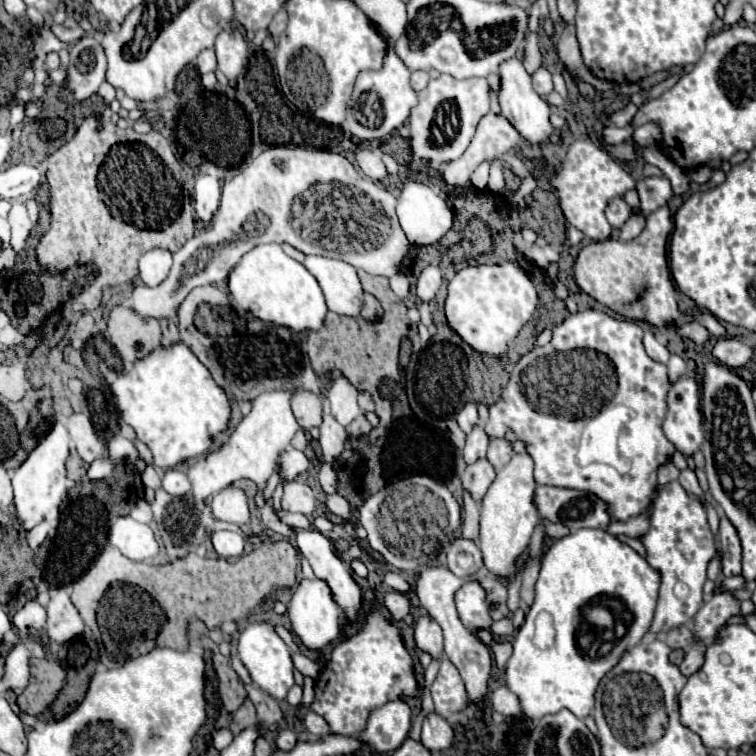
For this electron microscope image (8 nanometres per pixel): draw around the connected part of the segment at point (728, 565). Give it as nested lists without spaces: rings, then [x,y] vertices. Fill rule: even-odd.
[[[721,518],[719,540],[721,540],[721,574],[725,578],[741,574],[741,542],[737,530],[727,518]]]

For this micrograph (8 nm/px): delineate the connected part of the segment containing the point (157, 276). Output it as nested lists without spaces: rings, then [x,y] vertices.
[[[149,250],[139,260],[139,278],[145,286],[161,284],[171,270],[171,254],[167,250]]]

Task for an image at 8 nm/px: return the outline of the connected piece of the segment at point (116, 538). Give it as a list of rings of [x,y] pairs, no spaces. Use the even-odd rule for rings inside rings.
[[[121,516],[113,522],[109,530],[109,542],[119,548],[127,558],[137,562],[153,560],[159,552],[153,530],[147,524],[133,520],[131,516]]]

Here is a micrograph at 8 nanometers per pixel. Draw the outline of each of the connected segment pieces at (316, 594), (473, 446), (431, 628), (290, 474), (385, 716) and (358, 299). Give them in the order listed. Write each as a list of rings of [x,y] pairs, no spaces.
[[[303,578],[295,592],[293,598],[289,602],[289,620],[291,620],[291,630],[295,632],[295,636],[301,640],[301,644],[309,650],[323,650],[327,644],[331,644],[333,640],[339,638],[341,634],[341,626],[339,626],[339,608],[331,598],[331,590],[329,586],[319,580],[307,580]]]
[[[477,424],[473,428],[473,432],[467,436],[467,444],[463,448],[463,460],[465,460],[465,464],[473,464],[475,460],[485,458],[487,446],[489,446],[489,438],[487,438],[487,434],[483,430],[483,424]]]
[[[421,616],[415,622],[415,644],[419,650],[427,652],[433,660],[439,660],[443,654],[443,634],[441,626],[429,616]]]
[[[287,448],[281,458],[279,458],[279,466],[281,466],[281,478],[291,482],[295,480],[295,476],[303,470],[309,468],[309,460],[307,456],[301,452],[301,450],[295,450],[295,448]]]
[[[403,700],[387,702],[385,706],[371,712],[367,728],[357,736],[369,744],[377,754],[393,752],[407,738],[411,728],[411,708]]]
[[[307,256],[303,264],[319,282],[331,312],[341,316],[359,316],[363,306],[363,288],[351,264],[325,256]]]

